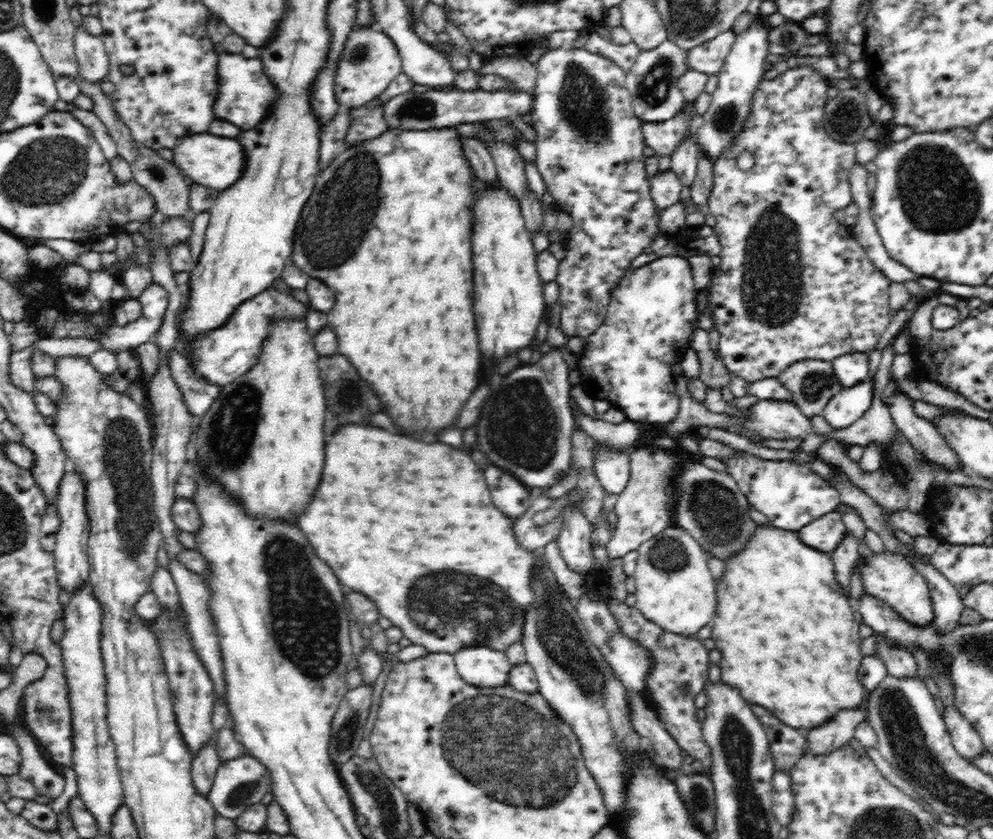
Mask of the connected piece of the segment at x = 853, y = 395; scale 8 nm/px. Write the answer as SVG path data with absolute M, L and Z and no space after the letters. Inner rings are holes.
M867 379L832 396L823 408L822 415L834 429L846 429L855 424L868 410L873 400L874 384Z

